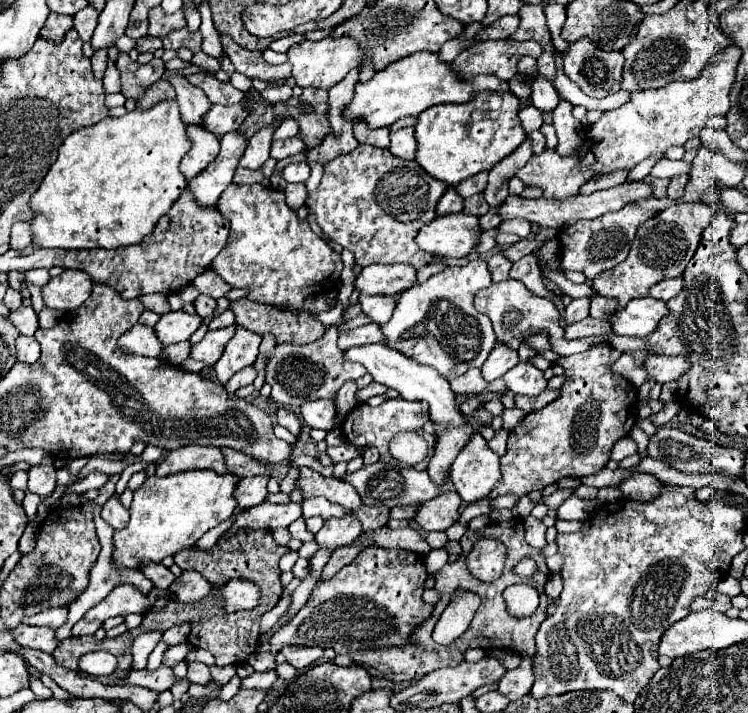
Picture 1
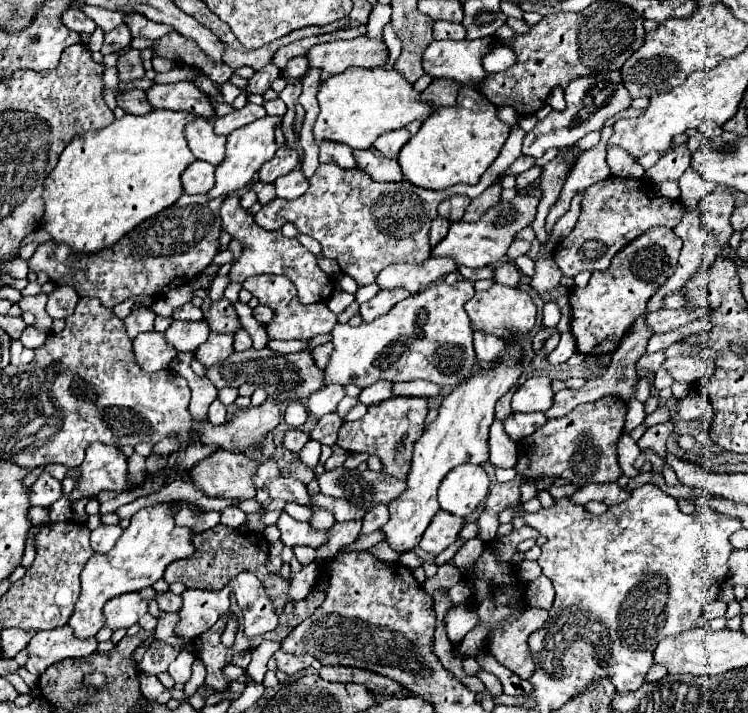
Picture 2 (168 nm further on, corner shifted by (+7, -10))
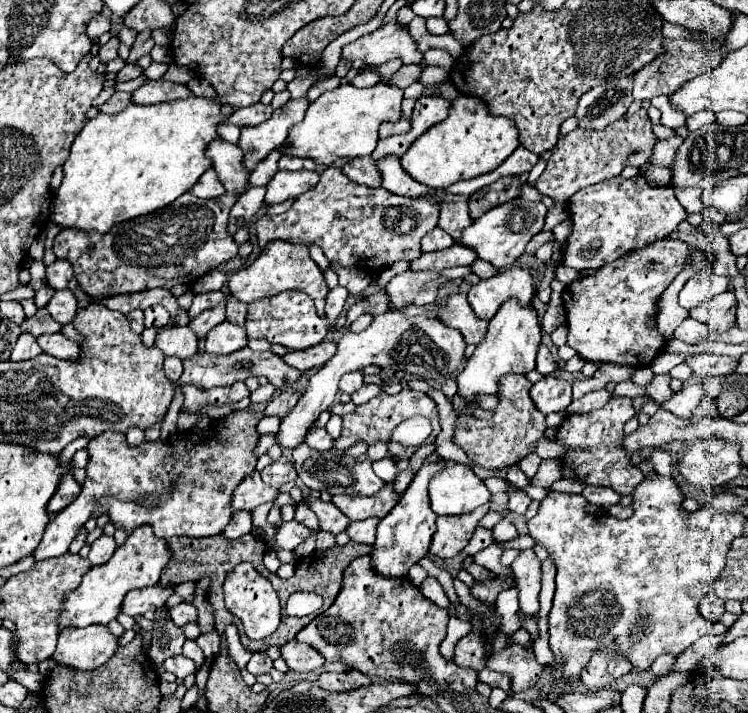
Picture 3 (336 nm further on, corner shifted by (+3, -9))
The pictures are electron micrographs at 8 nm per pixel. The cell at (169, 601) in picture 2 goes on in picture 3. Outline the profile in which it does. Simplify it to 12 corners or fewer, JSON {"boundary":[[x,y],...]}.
{"boundary":[[191,603],[171,607],[169,615],[177,627],[197,623]]}

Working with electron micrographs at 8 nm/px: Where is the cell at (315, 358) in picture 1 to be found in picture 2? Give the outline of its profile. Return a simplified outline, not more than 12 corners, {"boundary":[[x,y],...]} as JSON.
{"boundary":[[311,348],[233,352],[207,370],[217,390],[245,382],[275,402],[325,386]]}

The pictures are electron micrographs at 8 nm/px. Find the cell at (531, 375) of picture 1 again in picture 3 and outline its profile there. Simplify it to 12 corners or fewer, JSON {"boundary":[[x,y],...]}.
{"boundary":[[543,377],[531,387],[541,413],[565,411],[571,383]]}

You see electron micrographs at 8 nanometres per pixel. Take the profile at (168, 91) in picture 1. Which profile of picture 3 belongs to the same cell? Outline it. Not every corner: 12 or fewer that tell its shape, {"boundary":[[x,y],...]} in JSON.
{"boundary":[[113,93],[99,113],[117,113],[131,103],[129,93]]}

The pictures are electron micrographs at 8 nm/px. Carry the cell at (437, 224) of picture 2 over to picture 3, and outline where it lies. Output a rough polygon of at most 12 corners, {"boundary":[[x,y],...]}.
{"boundary":[[439,227],[421,239],[421,251],[447,249],[453,239]]}

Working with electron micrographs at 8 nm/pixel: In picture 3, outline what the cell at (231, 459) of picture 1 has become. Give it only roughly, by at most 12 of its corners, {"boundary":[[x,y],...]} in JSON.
{"boundary":[[303,503],[319,517],[323,531],[337,535],[351,523],[333,503]]}

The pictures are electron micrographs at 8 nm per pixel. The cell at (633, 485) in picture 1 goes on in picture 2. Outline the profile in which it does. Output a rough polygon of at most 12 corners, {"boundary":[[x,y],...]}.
{"boundary":[[589,484],[571,496],[573,504],[589,500],[607,506],[625,502],[631,490],[611,484]]}

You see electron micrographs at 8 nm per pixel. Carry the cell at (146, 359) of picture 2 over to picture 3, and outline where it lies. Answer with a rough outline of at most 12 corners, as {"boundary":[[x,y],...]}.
{"boundary":[[189,327],[157,335],[155,347],[165,357],[189,359],[199,351]]}

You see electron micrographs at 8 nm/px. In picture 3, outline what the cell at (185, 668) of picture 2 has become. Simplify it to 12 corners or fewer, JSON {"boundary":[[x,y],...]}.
{"boundary":[[183,655],[169,657],[163,663],[177,679],[195,671],[195,663]]}

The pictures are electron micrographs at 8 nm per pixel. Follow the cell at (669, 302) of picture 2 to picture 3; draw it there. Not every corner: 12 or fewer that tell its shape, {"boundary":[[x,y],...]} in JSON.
{"boundary":[[715,273],[691,277],[679,293],[679,305],[697,309],[729,289],[729,277]]}

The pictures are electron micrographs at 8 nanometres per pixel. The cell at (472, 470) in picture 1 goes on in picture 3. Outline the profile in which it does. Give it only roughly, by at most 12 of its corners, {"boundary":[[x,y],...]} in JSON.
{"boundary":[[465,465],[429,481],[435,515],[463,515],[491,499]]}

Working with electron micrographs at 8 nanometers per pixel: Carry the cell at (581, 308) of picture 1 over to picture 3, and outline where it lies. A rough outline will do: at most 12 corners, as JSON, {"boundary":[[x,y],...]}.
{"boundary":[[545,345],[539,347],[537,367],[543,377],[557,371],[557,361]]}

